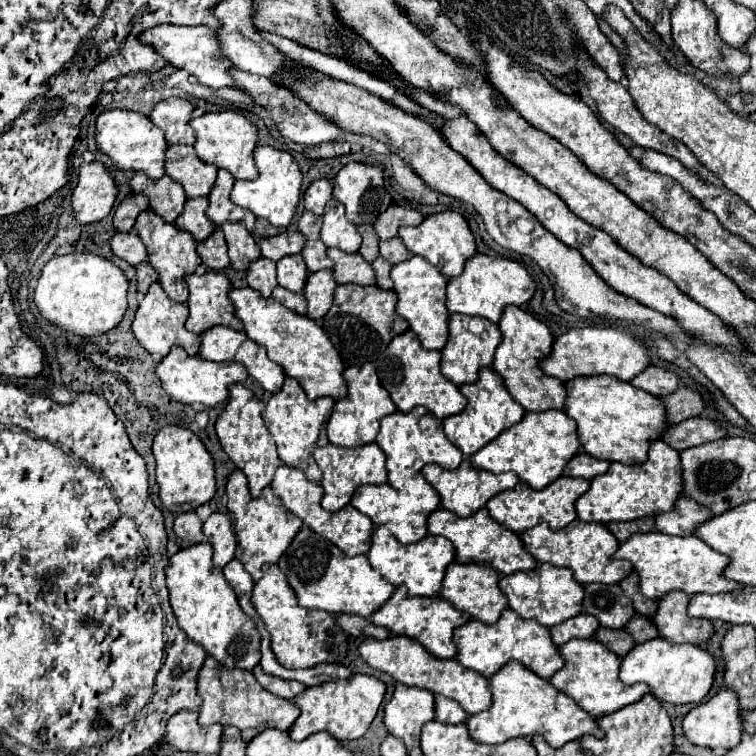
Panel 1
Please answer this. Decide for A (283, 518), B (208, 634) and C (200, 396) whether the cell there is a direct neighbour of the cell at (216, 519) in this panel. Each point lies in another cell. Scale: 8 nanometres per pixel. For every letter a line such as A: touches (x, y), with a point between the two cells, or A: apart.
A: touches (234, 532)
B: touches (212, 554)
C: apart

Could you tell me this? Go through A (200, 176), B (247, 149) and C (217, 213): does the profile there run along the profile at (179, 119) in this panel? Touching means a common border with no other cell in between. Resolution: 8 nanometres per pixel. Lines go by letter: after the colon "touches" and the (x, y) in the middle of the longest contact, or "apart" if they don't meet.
A: touches (181, 143)
B: touches (193, 131)
C: apart

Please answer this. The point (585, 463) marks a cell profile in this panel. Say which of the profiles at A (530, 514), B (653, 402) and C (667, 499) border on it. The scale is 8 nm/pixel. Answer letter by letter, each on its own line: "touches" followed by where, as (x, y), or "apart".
A: touches (576, 477)
B: touches (595, 457)
C: touches (602, 473)

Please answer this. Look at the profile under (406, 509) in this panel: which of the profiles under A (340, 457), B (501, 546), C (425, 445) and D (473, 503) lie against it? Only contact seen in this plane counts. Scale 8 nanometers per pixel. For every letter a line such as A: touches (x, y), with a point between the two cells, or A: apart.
A: touches (365, 484)
B: touches (428, 517)
C: touches (405, 483)
D: touches (432, 486)

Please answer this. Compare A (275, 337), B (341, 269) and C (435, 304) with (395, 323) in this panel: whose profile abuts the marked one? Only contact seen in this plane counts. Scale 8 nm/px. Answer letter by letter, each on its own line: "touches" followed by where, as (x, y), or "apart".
A: touches (333, 346)
B: touches (357, 284)
C: touches (396, 309)

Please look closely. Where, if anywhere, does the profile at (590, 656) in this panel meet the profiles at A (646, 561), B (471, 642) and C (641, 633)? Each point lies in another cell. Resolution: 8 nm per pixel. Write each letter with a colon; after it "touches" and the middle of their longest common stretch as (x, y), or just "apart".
A: apart
B: touches (563, 666)
C: apart

